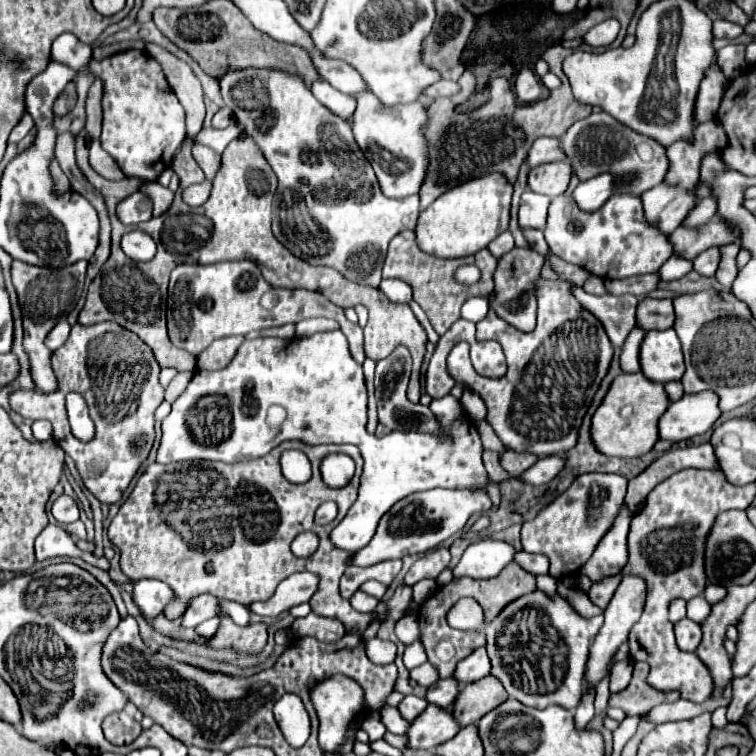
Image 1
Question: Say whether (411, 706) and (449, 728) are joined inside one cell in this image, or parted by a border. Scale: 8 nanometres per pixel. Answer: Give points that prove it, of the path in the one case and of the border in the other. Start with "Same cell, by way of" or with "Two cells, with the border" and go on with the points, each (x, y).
Two cells, with the border (411, 722), (414, 721), (414, 719), (417, 719), (418, 715), (421, 715), (426, 710), (426, 707), (428, 707), (429, 704)

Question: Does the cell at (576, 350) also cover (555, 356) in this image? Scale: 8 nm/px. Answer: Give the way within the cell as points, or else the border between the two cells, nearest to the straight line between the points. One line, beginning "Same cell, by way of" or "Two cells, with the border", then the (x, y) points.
Same cell, by way of (568, 345)

